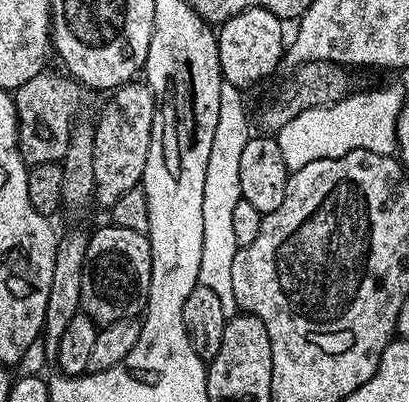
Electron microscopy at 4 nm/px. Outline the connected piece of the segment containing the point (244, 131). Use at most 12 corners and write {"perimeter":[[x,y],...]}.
{"perimeter":[[224,82],[207,153],[199,283],[236,307],[233,208],[243,199],[247,125]]}

